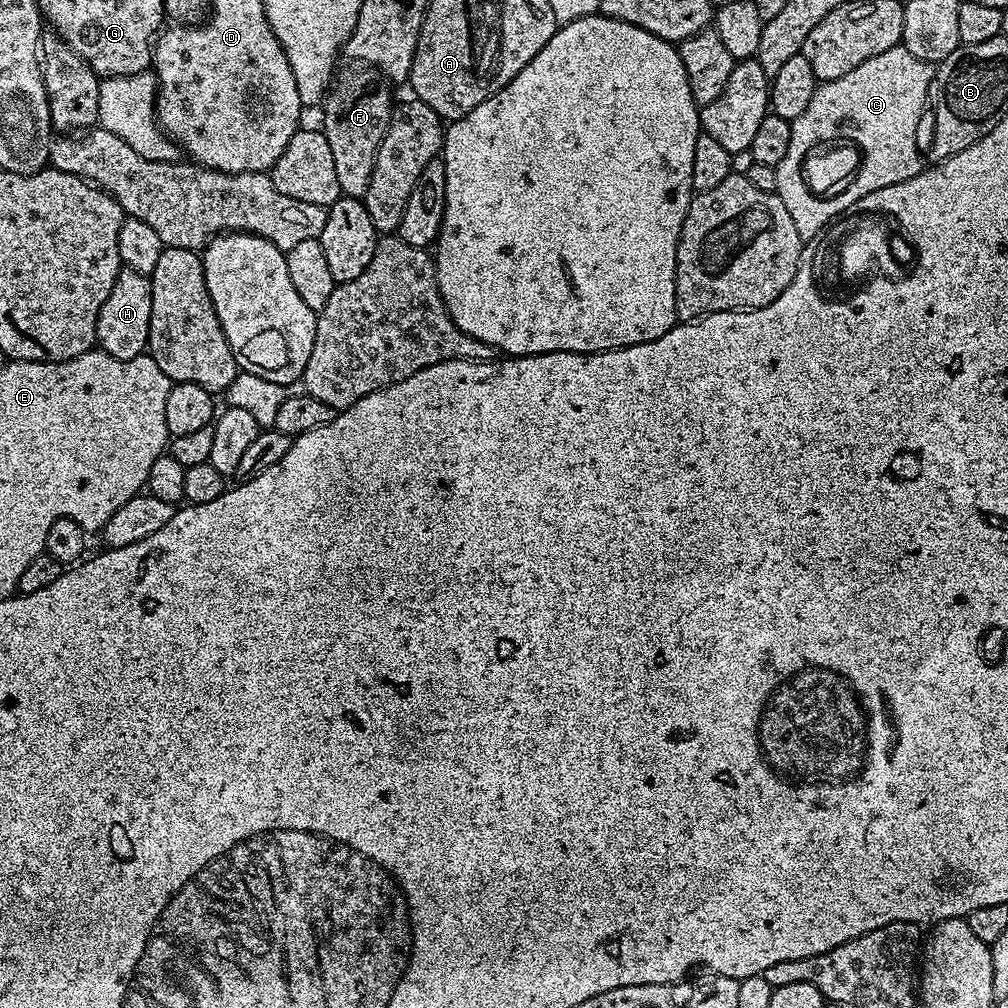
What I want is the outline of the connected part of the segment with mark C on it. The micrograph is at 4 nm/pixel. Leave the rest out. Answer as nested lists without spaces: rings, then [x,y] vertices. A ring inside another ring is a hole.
[[[897,46],[890,50],[882,50],[882,54],[874,54],[874,58],[866,58],[866,62],[862,62],[862,66],[854,66],[854,70],[850,70],[850,74],[842,74],[842,78],[834,78],[833,80],[817,83],[814,90],[814,98],[810,98],[810,103],[806,105],[806,110],[802,110],[802,114],[798,114],[798,118],[791,121],[790,146],[786,149],[786,158],[782,158],[782,162],[775,167],[776,177],[778,178],[778,186],[775,193],[782,198],[786,210],[790,210],[790,218],[794,218],[794,227],[798,229],[801,240],[807,242],[815,238],[819,232],[824,231],[826,226],[831,225],[833,221],[843,216],[844,211],[851,204],[858,202],[858,198],[862,198],[874,190],[882,190],[882,186],[894,186],[898,182],[906,182],[906,178],[914,178],[919,174],[922,170],[922,163],[920,164],[922,152],[921,149],[920,152],[916,149],[916,131],[920,128],[920,115],[923,112],[925,115],[926,105],[930,100],[933,75],[933,65],[926,63],[922,58],[914,58],[914,54],[910,54],[910,50]],[[836,136],[856,136],[856,140],[860,140],[860,148],[864,148],[864,168],[860,168],[860,176],[856,176],[856,184],[852,184],[852,188],[848,188],[848,196],[840,196],[840,200],[836,200],[836,196],[832,196],[832,200],[820,200],[820,196],[812,196],[812,192],[808,192],[808,188],[804,188],[804,180],[800,180],[800,156],[804,156],[804,152],[808,152],[808,148],[812,148],[812,144],[820,144],[820,140],[836,140]]]

